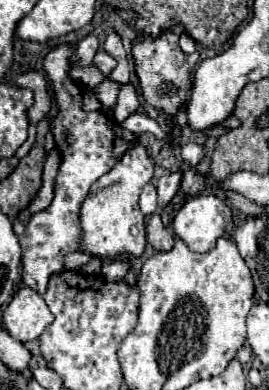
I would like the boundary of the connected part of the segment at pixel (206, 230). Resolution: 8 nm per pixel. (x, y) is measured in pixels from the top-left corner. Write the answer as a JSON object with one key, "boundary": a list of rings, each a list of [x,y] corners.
{"boundary":[[[194,196],[182,204],[172,220],[174,232],[192,252],[208,252],[232,226],[232,210],[218,196]]]}

